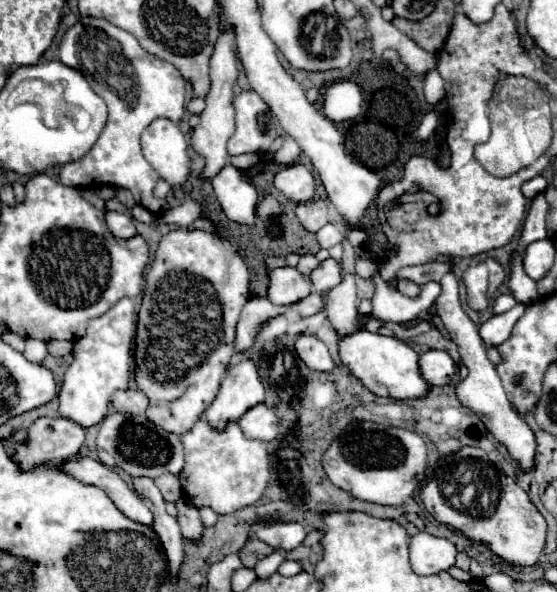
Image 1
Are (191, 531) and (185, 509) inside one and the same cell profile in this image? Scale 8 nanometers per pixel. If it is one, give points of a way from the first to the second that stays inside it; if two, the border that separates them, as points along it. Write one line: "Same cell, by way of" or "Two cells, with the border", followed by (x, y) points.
Same cell, by way of (192, 520)

